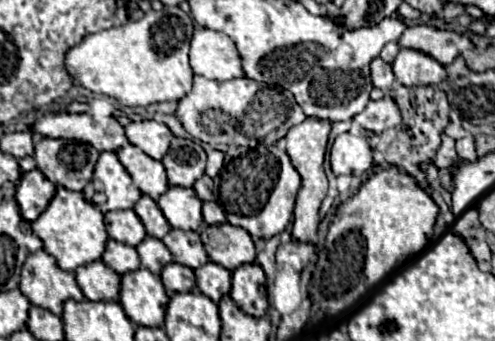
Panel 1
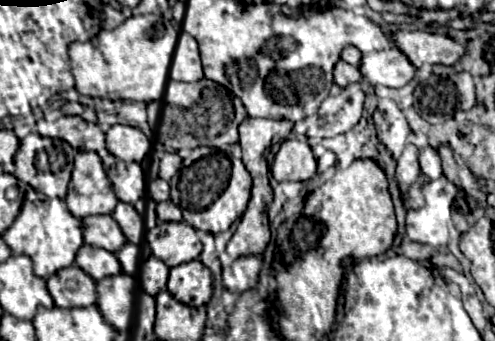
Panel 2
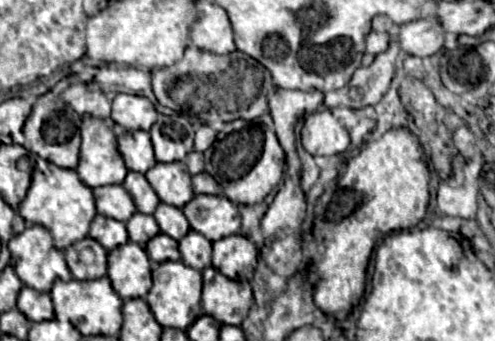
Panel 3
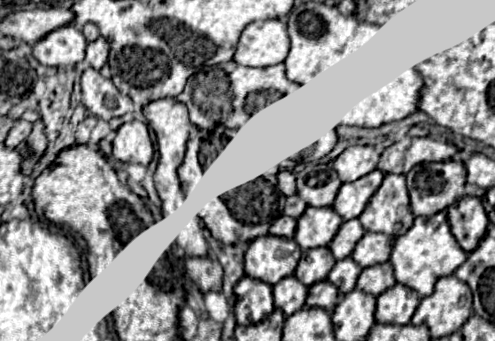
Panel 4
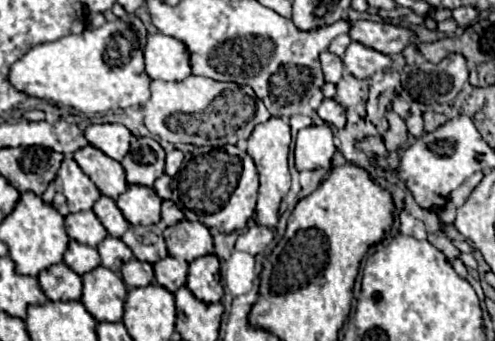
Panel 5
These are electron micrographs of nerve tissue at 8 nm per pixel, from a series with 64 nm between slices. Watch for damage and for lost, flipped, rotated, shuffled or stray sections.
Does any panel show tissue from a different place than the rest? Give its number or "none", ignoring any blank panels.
none

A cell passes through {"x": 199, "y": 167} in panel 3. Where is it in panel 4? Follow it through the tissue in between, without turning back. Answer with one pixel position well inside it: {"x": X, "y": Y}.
{"x": 294, "y": 206}

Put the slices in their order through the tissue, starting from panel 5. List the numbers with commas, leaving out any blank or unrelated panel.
5, 1, 4, 2, 3

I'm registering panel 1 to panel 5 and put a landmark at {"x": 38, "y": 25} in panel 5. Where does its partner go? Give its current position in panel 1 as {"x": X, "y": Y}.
{"x": 78, "y": 16}

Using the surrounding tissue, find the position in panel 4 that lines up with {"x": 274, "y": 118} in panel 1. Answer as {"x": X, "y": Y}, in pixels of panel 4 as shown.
{"x": 201, "y": 102}

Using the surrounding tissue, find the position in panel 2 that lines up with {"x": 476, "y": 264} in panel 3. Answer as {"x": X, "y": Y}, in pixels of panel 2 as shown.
{"x": 448, "y": 293}

